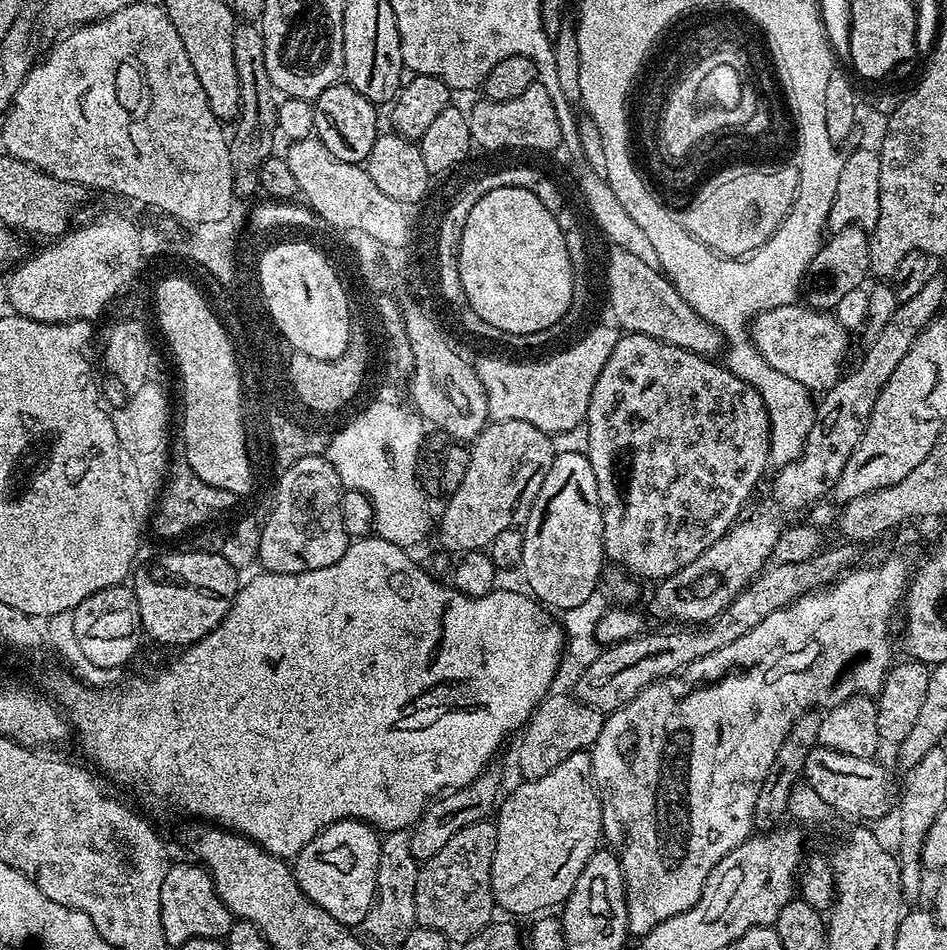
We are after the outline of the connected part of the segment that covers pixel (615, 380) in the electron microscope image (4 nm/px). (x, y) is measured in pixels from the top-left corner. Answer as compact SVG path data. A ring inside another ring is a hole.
M629 332L617 339L614 350L590 394L590 406L586 417L588 434L586 455L590 466L594 466L594 478L598 482L598 498L604 515L604 555L611 563L613 560L616 566L627 570L641 581L644 579L659 582L668 576L673 576L675 572L682 570L682 566L690 566L694 558L701 556L710 546L714 546L714 542L722 539L732 529L733 524L741 519L745 511L744 503L751 498L756 483L764 476L764 471L770 468L772 427L758 390L754 390L754 386L735 376L723 363L715 364L715 362L715 359L667 344L658 338Z

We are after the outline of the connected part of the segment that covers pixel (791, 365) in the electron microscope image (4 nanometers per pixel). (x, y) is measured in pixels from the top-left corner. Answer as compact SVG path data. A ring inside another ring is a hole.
M800 302L778 306L756 316L750 325L750 339L758 354L762 354L762 358L766 358L766 362L774 366L778 374L786 374L794 378L794 382L802 382L802 386L806 386L809 393L823 394L840 381L845 371L844 359L848 356L848 332L832 316L835 315L831 311L810 308Z

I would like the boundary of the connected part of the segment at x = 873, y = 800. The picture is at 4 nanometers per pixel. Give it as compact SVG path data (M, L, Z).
M817 746L810 750L806 758L803 779L822 798L822 802L828 804L833 813L841 812L844 816L853 816L856 822L872 822L868 820L880 820L888 811L893 811L898 800L898 784L892 781L892 776L877 761L872 758L854 758L850 754L842 754L833 748Z

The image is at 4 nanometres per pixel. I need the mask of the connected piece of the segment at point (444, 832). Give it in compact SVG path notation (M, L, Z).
M485 770L474 782L470 782L464 788L458 788L441 795L432 801L419 820L410 829L410 854L414 854L417 862L423 862L434 858L458 830L470 826L479 820L489 819L497 811L498 801L501 799L500 776L493 770Z

